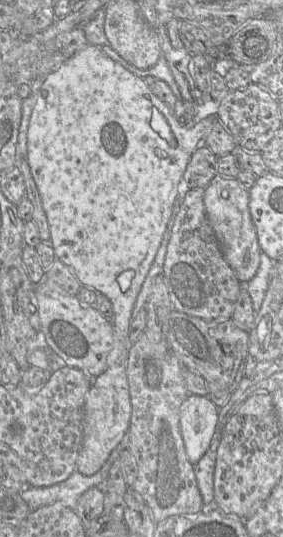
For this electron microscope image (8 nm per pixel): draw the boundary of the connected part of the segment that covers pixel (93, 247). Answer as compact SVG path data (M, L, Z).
M88 44L85 48L74 54L56 71L46 75L45 81L38 92L38 98L31 115L28 130L28 161L51 229L51 244L56 251L57 259L60 259L69 266L82 286L94 288L105 294L113 307L113 348L108 355L106 369L92 380L92 385L84 405L83 440L76 463L76 470L83 475L91 476L99 471L112 450L123 440L124 435L129 429L132 407L126 370L129 349L132 346L129 340L132 310L161 245L175 200L179 195L180 189L183 188L183 174L187 164L194 151L198 148L200 140L205 139L210 133L217 118L216 114L201 120L193 127L185 127L178 121L174 111L153 94L142 78L125 69L118 62L107 56L100 47L92 44Z

